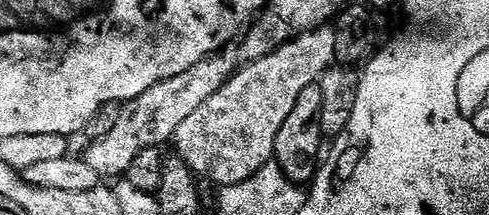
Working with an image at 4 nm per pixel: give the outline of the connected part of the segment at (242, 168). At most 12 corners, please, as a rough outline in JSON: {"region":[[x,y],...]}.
{"region":[[330,25],[240,65],[173,139],[219,188],[274,159],[297,96],[336,61]]}

